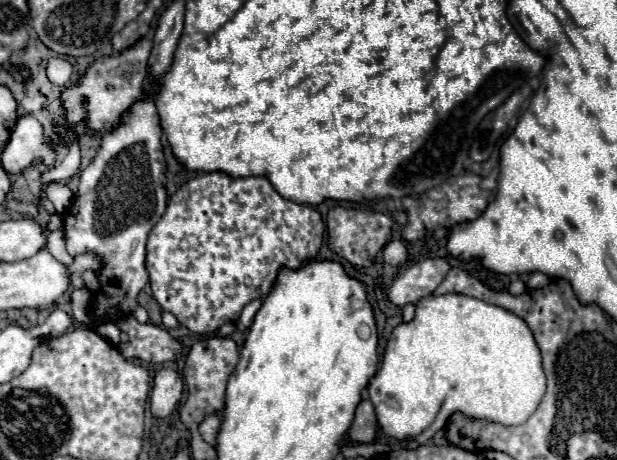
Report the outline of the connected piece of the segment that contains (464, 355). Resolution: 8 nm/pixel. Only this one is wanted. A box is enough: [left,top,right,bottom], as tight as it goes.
[368,295,546,439]

